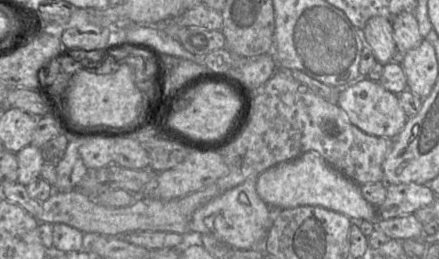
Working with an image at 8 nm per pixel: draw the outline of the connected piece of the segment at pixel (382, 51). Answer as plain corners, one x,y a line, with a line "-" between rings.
382,16
368,19
361,30
378,63
386,65
396,52
391,21

